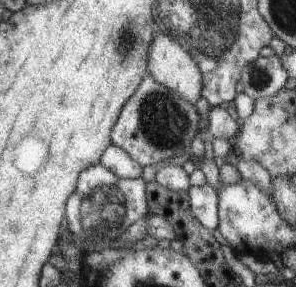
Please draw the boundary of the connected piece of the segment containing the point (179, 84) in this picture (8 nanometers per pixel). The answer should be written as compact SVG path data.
M158 33L152 39L149 75L192 104L203 95L203 74L200 66L169 34Z

